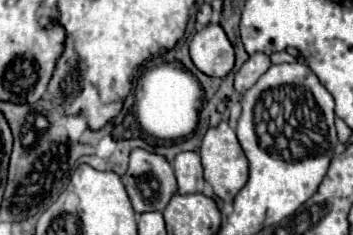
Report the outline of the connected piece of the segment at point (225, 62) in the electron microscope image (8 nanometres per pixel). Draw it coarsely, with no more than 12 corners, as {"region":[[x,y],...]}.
{"region":[[220,23],[196,31],[190,55],[220,79],[234,67],[234,49]]}

